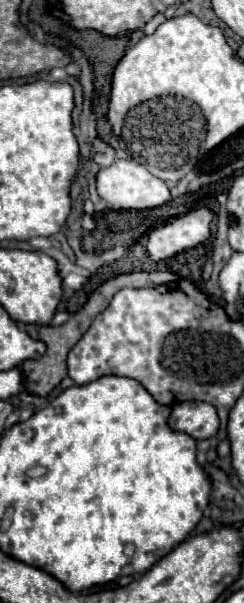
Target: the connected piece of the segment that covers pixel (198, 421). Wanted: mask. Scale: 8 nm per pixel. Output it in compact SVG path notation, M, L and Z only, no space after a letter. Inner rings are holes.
M180 402L172 406L170 426L174 430L186 432L192 438L210 438L218 432L216 408L208 402Z

